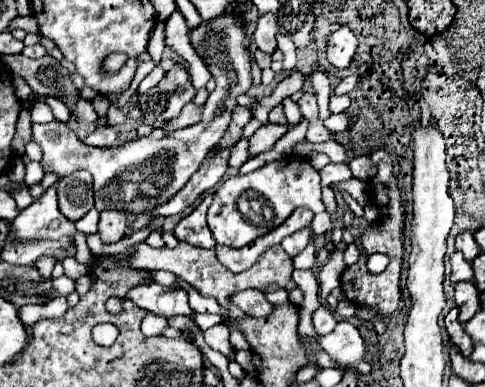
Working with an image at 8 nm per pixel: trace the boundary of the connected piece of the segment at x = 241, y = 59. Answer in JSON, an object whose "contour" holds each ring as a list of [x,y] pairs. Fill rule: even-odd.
{"contour":[[[219,18],[219,22],[203,22],[189,32],[191,44],[197,54],[209,64],[209,70],[217,82],[217,88],[205,102],[203,120],[187,130],[167,134],[155,128],[149,136],[139,136],[133,142],[113,148],[95,148],[77,140],[77,136],[65,124],[33,124],[33,140],[43,148],[41,166],[45,172],[67,176],[75,170],[89,170],[95,182],[95,208],[97,210],[123,210],[131,214],[143,214],[161,206],[175,196],[187,180],[197,172],[203,158],[215,148],[219,138],[229,126],[235,98],[251,86],[251,52],[243,48],[245,30],[239,30],[231,18]]]}

